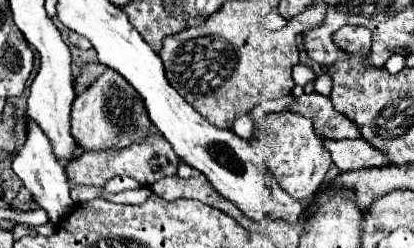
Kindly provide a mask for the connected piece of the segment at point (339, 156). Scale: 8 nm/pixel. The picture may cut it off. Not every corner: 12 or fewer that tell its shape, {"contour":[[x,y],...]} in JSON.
{"contour":[[324,139],[340,171],[384,167],[390,161],[362,139]]}

